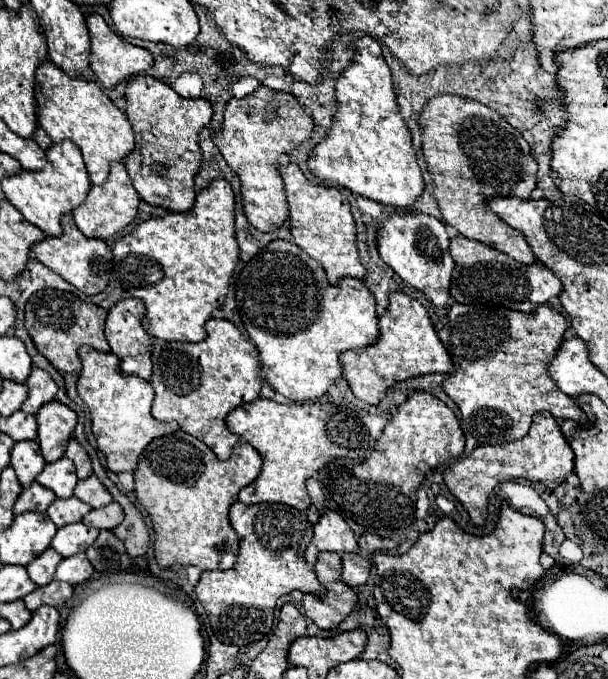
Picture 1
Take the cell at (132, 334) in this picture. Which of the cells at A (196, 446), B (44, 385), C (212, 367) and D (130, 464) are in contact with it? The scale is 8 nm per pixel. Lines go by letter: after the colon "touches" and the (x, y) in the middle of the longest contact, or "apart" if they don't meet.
A: apart
B: apart
C: touches (152, 359)
D: touches (125, 371)

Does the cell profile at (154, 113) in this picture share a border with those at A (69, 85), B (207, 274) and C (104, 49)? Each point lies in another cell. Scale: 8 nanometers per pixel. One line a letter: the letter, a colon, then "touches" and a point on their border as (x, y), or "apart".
A: touches (134, 135)
B: touches (189, 209)
C: touches (136, 76)

